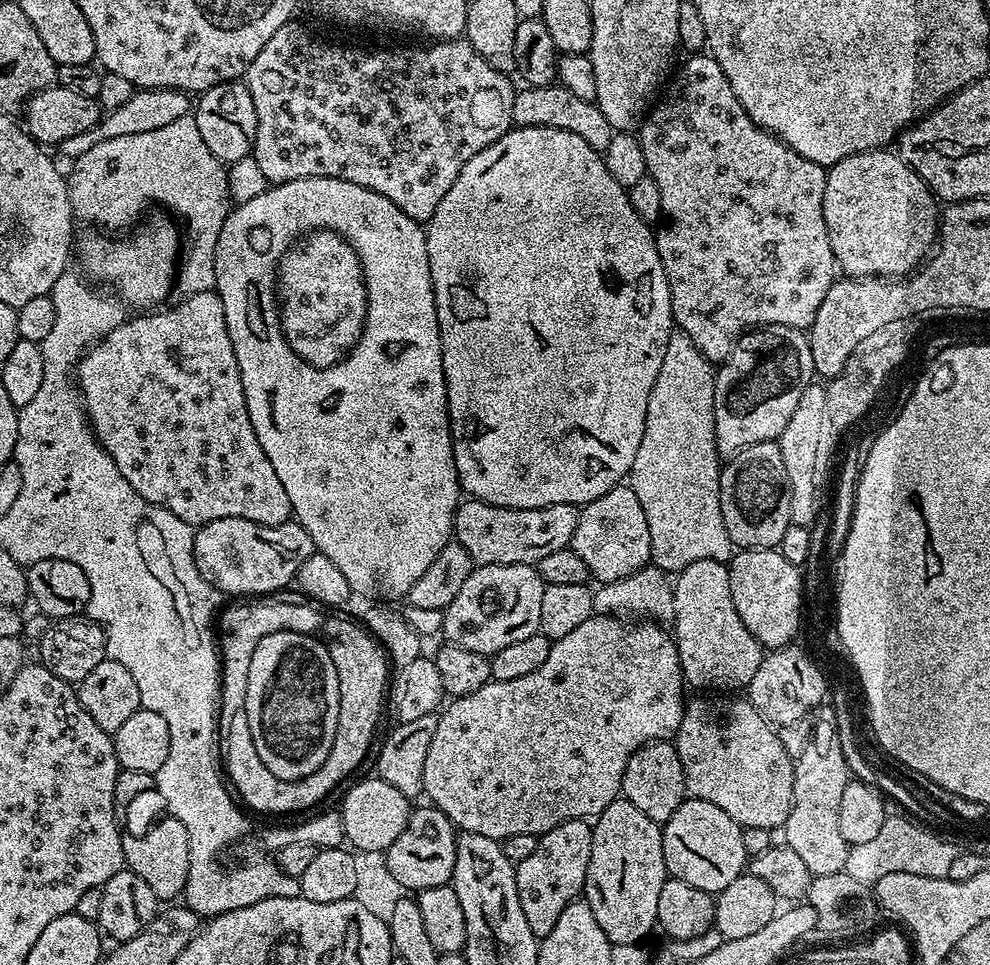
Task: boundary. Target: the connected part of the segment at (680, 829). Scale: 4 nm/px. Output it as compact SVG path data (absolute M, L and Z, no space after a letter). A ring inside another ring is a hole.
M685 799L665 824L664 857L671 879L690 882L698 890L719 894L746 868L746 853L742 842L742 829L733 822L730 814L705 800Z

